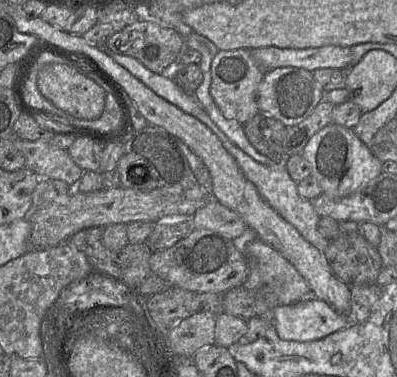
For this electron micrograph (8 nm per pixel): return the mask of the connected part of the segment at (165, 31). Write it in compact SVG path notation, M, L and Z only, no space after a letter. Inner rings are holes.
M137 21L108 37L107 45L115 53L128 55L139 60L154 73L176 79L179 65L176 58L183 44L183 37L174 29L162 27L154 21Z

